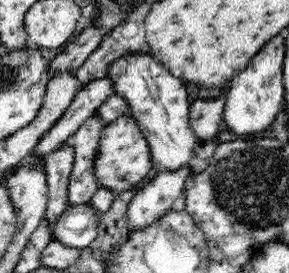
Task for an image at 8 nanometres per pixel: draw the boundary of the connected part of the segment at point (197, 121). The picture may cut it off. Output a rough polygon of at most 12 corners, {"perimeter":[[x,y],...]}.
{"perimeter":[[203,96],[190,104],[189,125],[200,141],[219,133],[225,103]]}

